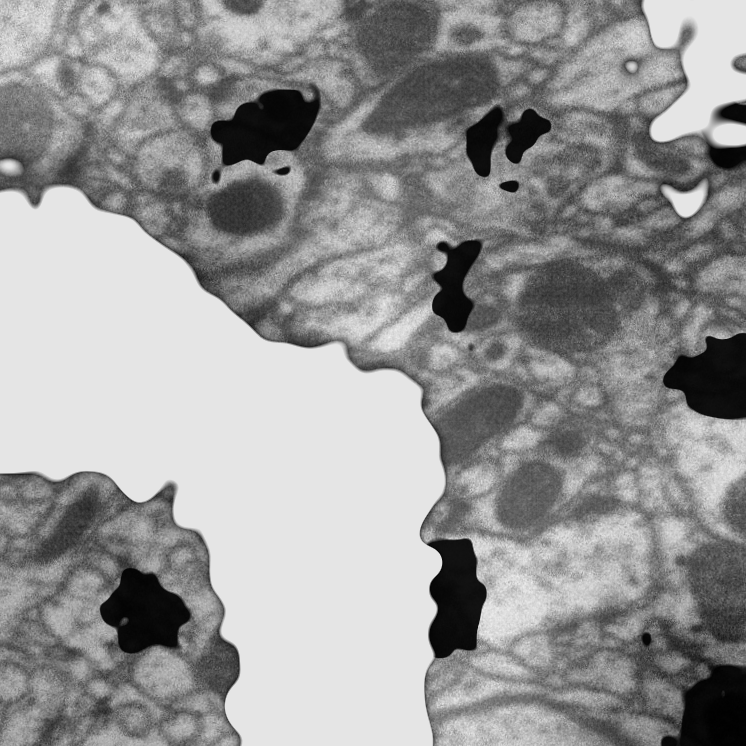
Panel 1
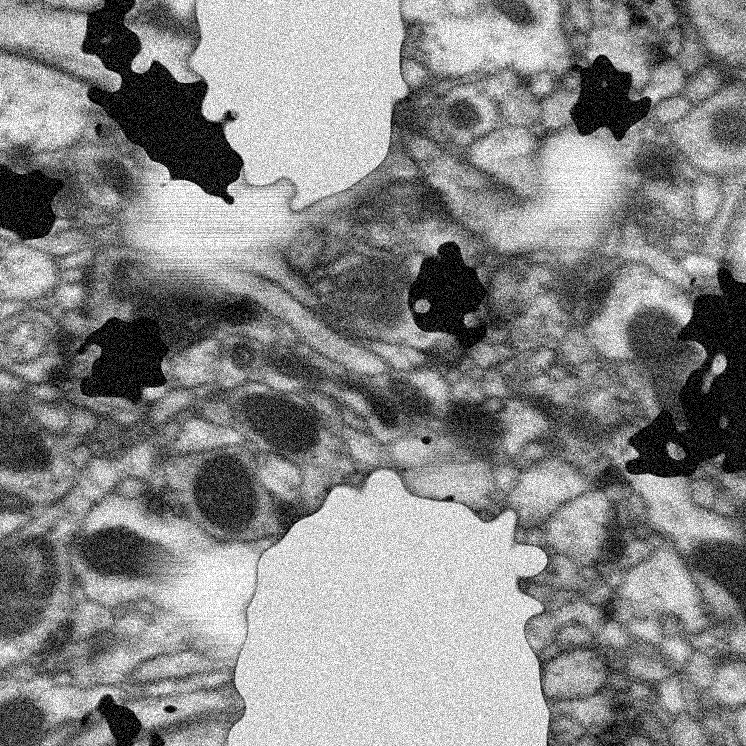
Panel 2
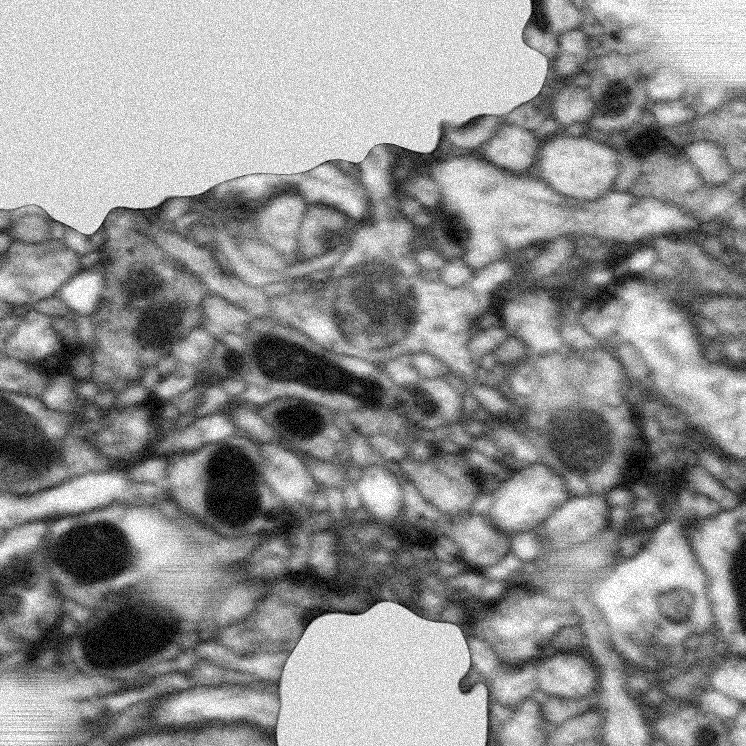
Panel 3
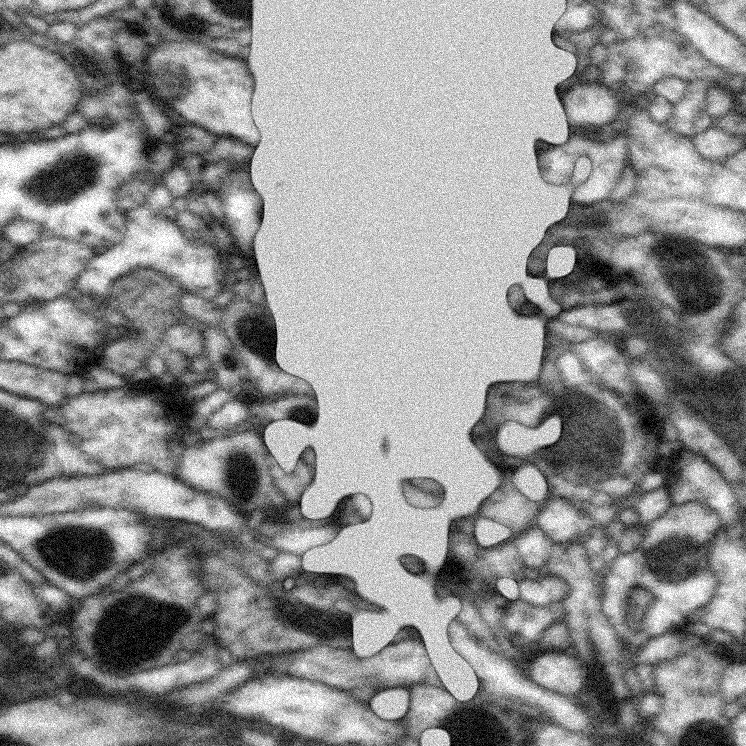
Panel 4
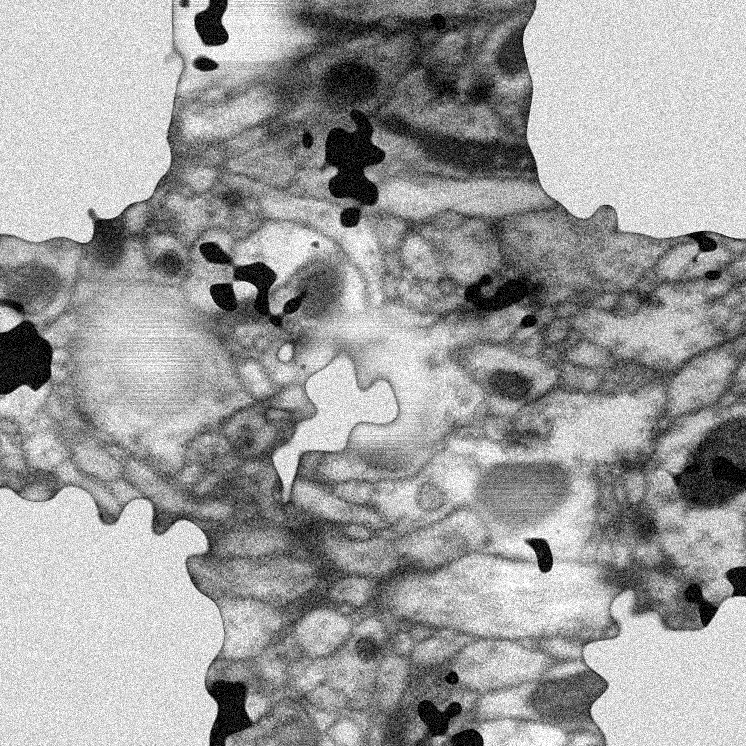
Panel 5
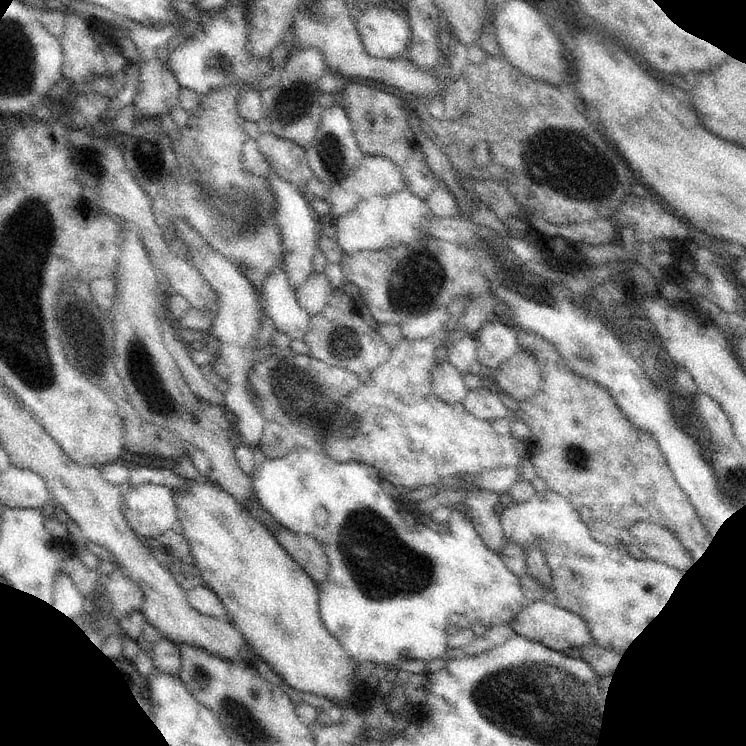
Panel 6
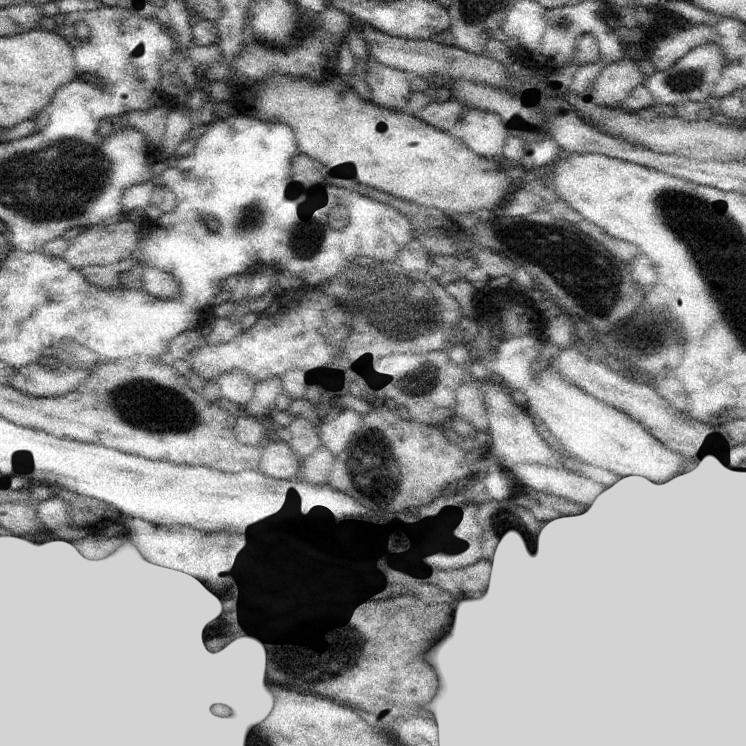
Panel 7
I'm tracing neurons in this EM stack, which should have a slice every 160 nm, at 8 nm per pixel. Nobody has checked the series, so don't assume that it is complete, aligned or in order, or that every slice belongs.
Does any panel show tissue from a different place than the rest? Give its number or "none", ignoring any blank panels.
none

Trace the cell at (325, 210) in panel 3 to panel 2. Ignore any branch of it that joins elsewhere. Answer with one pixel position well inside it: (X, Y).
(307, 253)

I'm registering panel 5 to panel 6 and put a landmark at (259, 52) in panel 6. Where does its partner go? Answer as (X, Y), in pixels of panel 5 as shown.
(54, 253)

